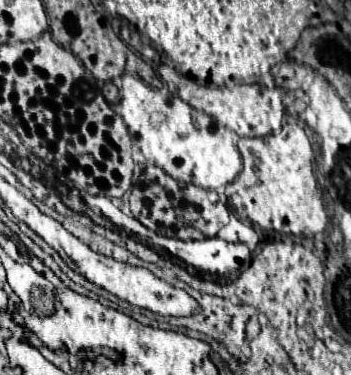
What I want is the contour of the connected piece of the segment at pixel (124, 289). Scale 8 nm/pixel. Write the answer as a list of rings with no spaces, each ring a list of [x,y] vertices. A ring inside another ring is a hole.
[[[140,266],[136,270],[80,270],[80,274],[86,276],[90,282],[94,282],[96,286],[102,286],[104,290],[112,292],[114,296],[134,306],[158,312],[162,316],[194,316],[200,312],[200,304],[186,290],[174,288],[172,284],[156,278],[150,270]]]

